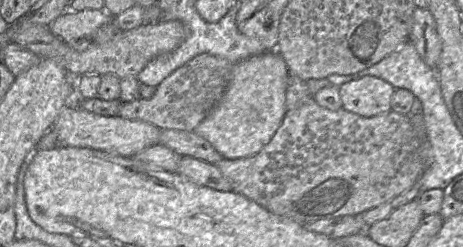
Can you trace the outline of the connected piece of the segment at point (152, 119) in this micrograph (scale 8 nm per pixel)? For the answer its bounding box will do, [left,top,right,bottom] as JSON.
[118,53,234,131]

